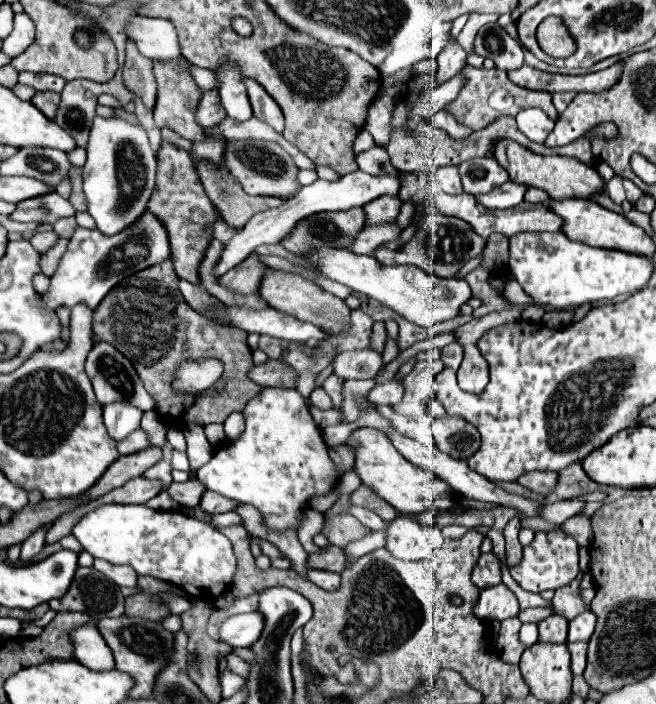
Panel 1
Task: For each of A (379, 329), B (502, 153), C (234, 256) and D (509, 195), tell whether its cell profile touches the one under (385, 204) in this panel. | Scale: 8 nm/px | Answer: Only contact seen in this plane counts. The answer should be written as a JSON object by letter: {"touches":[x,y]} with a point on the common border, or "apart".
{"A":"apart","B":"apart","C":{"touches":[380,196]},"D":"apart"}

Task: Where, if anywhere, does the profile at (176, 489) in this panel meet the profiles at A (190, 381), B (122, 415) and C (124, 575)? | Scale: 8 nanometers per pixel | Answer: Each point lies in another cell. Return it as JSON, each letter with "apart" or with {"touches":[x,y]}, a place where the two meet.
{"A":"apart","B":"apart","C":"apart"}

